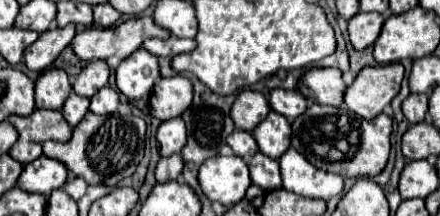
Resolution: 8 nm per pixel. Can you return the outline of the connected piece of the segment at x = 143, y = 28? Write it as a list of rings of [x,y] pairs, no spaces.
[[[151,16],[129,18],[111,28],[87,28],[71,40],[73,52],[81,60],[105,60],[109,56],[119,56],[121,60],[131,56],[147,38],[171,36],[169,30],[157,26]]]

